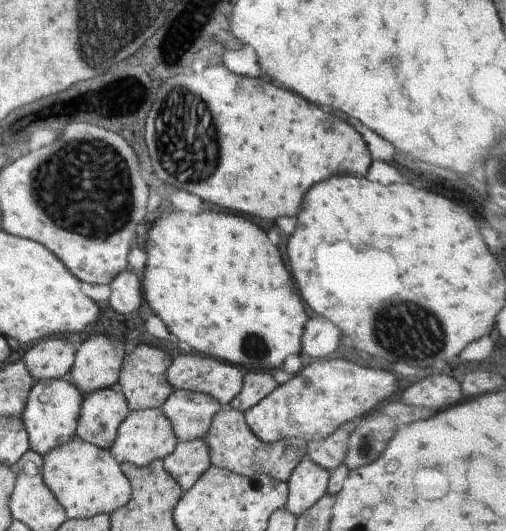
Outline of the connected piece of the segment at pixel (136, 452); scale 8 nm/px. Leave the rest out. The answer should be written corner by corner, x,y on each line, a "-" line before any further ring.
162,409
130,411
118,427
117,435
110,452
117,463
131,463
135,467
145,467
155,459
164,459
175,451
178,439
171,427
171,422

